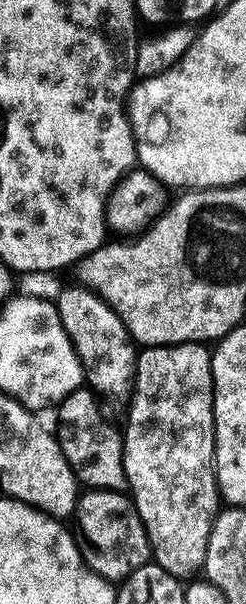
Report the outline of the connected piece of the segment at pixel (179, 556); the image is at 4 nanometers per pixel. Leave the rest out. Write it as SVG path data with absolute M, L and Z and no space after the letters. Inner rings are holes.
M203 343L144 348L135 363L135 391L125 413L127 430L121 433L127 489L147 532L154 564L180 579L194 578L202 570L215 514L221 509L219 485L215 482L211 354L212 350Z

